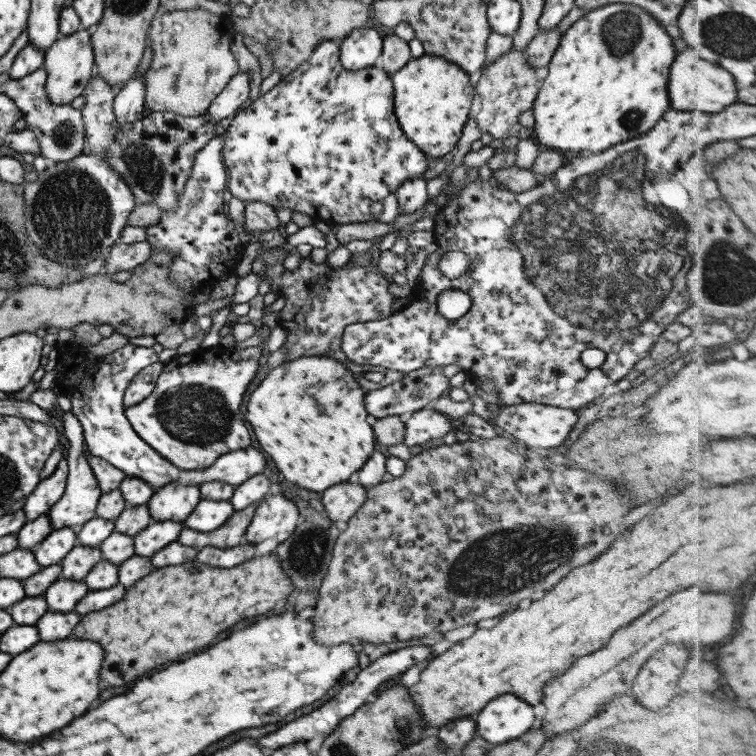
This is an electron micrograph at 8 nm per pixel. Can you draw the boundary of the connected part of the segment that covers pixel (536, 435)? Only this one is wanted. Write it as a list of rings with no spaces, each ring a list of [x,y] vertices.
[[[533,402],[507,405],[494,416],[495,427],[509,433],[515,440],[529,448],[550,449],[563,443],[577,421],[577,410],[567,407],[537,404]]]

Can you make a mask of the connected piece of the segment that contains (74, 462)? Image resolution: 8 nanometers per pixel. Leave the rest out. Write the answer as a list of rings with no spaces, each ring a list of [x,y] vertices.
[[[62,411],[61,424],[63,425],[63,435],[65,440],[69,443],[67,448],[67,456],[65,460],[68,468],[66,476],[66,486],[63,495],[49,508],[47,511],[47,518],[49,518],[49,526],[52,530],[59,530],[59,528],[75,528],[77,529],[87,521],[96,516],[95,509],[99,500],[100,491],[93,476],[91,467],[84,458],[86,452],[83,451],[84,439],[82,436],[82,429],[71,411]]]

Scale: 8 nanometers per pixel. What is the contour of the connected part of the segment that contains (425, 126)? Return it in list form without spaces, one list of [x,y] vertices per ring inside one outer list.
[[[421,55],[409,59],[401,68],[390,76],[393,90],[393,112],[404,135],[419,150],[423,151],[429,160],[454,150],[461,136],[461,128],[467,121],[475,106],[475,92],[468,75],[456,64],[435,55]]]

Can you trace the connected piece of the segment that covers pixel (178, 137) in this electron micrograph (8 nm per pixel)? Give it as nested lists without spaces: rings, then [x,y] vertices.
[[[95,73],[81,92],[84,106],[79,111],[89,152],[101,156],[105,164],[121,176],[121,180],[131,190],[135,204],[153,203],[160,211],[173,213],[177,208],[177,196],[183,192],[185,180],[189,178],[193,158],[213,138],[216,124],[209,121],[209,115],[205,113],[191,117],[171,111],[144,109],[134,124],[121,128],[113,115],[112,102],[115,94],[116,90]]]

